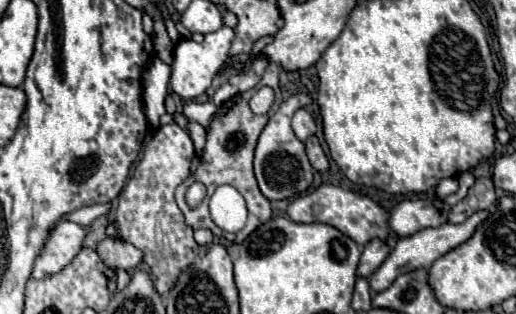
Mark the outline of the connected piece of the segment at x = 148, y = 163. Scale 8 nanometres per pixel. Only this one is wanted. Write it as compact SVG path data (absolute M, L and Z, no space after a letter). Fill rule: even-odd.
M167 124L161 126L157 130L157 134L151 138L151 142L145 146L143 150L143 158L137 162L129 182L125 184L125 188L119 194L119 204L115 210L115 220L119 224L119 236L125 242L131 242L133 246L137 246L139 250L143 250L145 254L145 262L151 270L151 274L155 276L155 288L159 290L159 294L165 294L167 290L171 290L171 286L175 286L175 278L191 264L191 258L197 256L199 246L193 238L193 228L187 226L183 212L179 210L179 206L175 204L175 188L191 176L191 160L195 156L195 148L193 148L193 140L189 136L189 132L185 132L183 128L179 128L177 124Z

